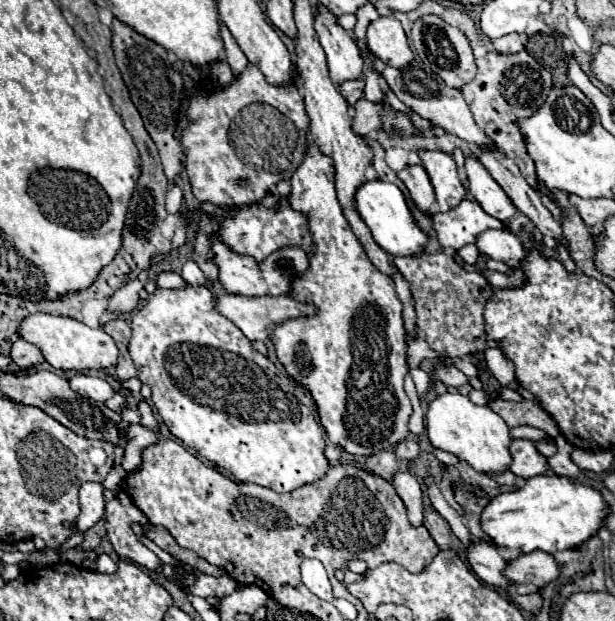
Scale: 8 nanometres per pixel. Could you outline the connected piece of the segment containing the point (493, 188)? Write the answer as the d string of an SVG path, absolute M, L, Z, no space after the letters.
M476 157L466 159L466 175L470 181L470 193L474 195L474 199L480 203L480 207L488 215L506 223L510 217L514 217L518 213L518 209L512 205L510 197L490 177L490 173L478 163Z

